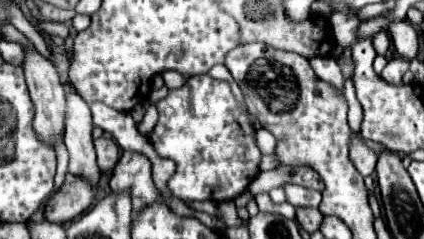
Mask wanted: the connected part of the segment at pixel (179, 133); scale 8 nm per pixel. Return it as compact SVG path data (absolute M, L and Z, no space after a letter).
M194 75L184 87L172 89L156 107L160 119L150 135L150 143L160 157L176 161L176 173L168 181L176 197L222 203L246 191L258 175L260 151L254 141L254 127L236 103L228 81Z

